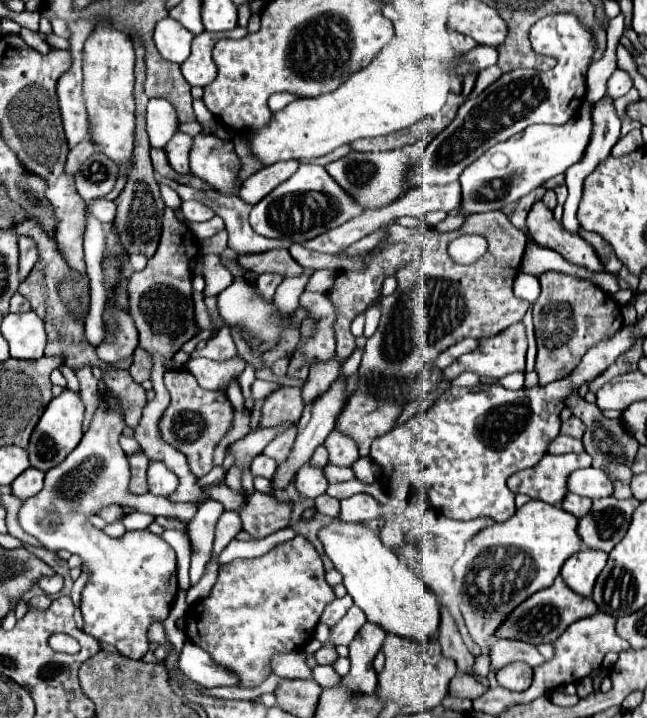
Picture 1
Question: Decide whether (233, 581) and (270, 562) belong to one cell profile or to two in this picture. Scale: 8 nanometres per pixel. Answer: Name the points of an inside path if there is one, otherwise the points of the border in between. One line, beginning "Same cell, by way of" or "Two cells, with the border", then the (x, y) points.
Same cell, by way of (249, 573)

